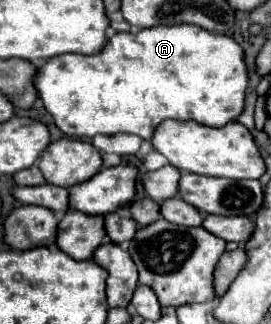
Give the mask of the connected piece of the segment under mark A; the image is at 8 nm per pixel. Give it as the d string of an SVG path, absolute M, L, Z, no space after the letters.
M192 24L154 26L138 34L116 32L98 54L60 54L42 64L34 74L34 88L56 126L72 138L92 138L96 134L136 134L150 140L154 128L164 120L194 120L204 126L224 126L244 110L248 74L244 52L234 38L212 34Z

